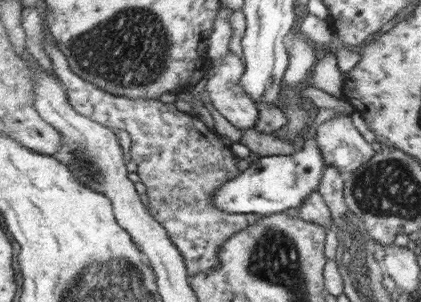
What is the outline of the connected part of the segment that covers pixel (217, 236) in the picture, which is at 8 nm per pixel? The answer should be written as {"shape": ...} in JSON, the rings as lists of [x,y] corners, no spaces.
{"shape":[[[48,35],[45,39],[44,51],[52,60],[55,76],[60,78],[63,87],[67,89],[67,95],[71,105],[84,116],[91,117],[100,124],[110,128],[129,133],[132,140],[131,158],[138,165],[137,174],[141,182],[146,185],[147,198],[149,200],[149,212],[155,220],[158,220],[167,228],[171,239],[183,252],[187,263],[190,280],[201,272],[208,272],[219,266],[219,252],[224,243],[231,239],[237,232],[246,230],[260,221],[261,216],[256,214],[238,214],[223,212],[213,200],[215,192],[240,173],[240,156],[232,152],[232,148],[222,142],[221,136],[212,128],[206,129],[196,115],[188,115],[180,112],[173,103],[160,102],[158,99],[140,99],[131,96],[116,96],[100,89],[100,86],[91,84],[78,74],[74,73],[67,56],[59,49],[53,38]]]}

